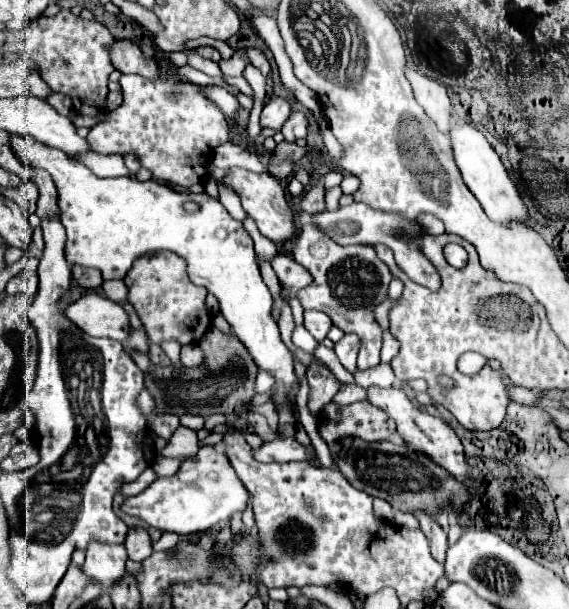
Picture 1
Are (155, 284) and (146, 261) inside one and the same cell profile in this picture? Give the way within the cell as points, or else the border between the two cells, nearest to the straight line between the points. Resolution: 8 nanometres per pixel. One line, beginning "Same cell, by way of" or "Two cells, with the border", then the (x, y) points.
Same cell, by way of (142, 277)

